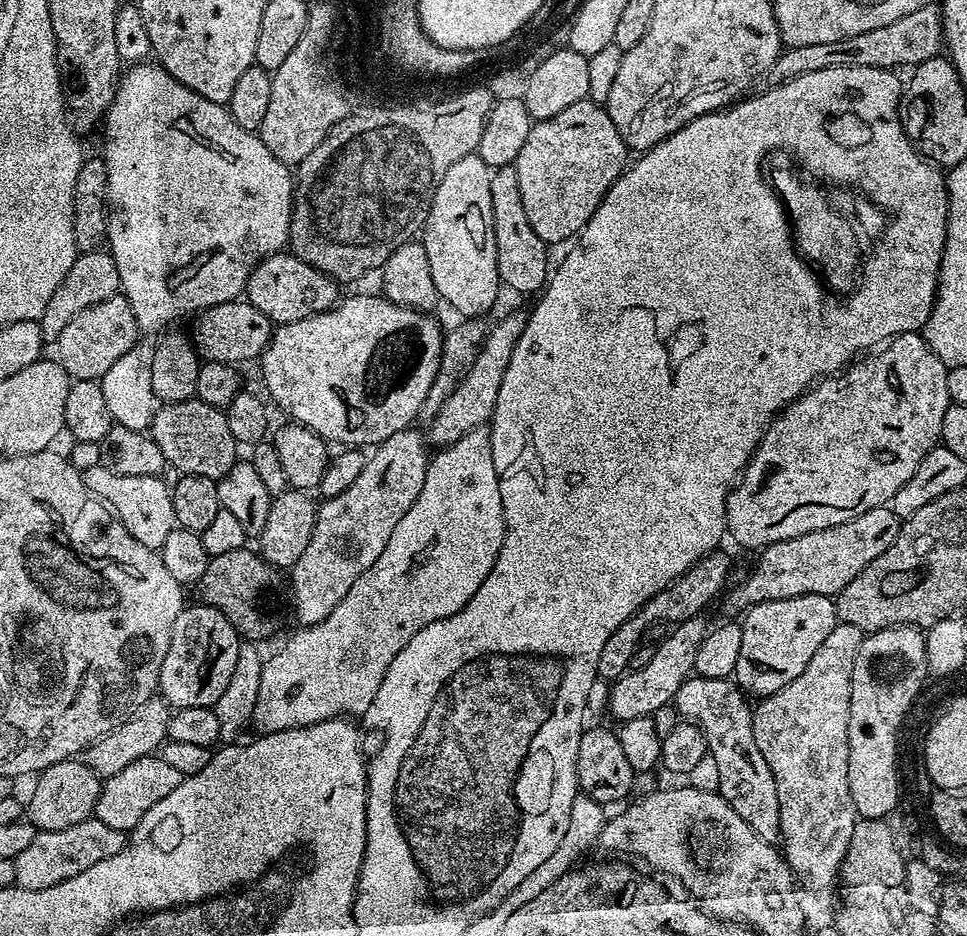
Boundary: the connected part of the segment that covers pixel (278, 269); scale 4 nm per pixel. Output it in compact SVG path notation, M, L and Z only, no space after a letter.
M281 250L257 264L248 279L246 299L249 304L262 310L262 314L266 314L266 318L270 318L273 325L279 326L310 318L334 307L338 302L336 288L337 281L314 270L314 266L302 262L297 256L292 255L291 251Z

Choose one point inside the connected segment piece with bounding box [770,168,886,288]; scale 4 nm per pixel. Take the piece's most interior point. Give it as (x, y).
(831, 227)

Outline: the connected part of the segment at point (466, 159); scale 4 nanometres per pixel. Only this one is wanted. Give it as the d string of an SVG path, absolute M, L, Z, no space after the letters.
M475 154L458 158L450 170L446 170L446 178L436 183L436 193L432 195L432 205L428 211L428 220L422 229L422 243L426 250L426 258L430 258L430 275L434 277L437 297L444 300L464 318L480 318L496 304L502 293L500 275L498 274L498 258L494 242L494 214L490 206L490 182L493 169L488 167L482 158Z

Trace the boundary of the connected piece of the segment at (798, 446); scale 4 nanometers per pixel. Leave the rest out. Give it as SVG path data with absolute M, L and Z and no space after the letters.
M907 332L888 341L875 354L865 355L849 364L843 374L835 378L821 379L804 395L793 400L765 430L764 437L760 439L760 444L756 447L756 453L748 459L747 466L740 473L738 483L728 494L727 535L733 536L744 548L763 550L774 542L798 538L814 530L826 530L830 526L844 524L858 514L866 514L866 510L885 507L892 501L894 494L898 494L898 490L902 490L902 486L910 482L910 474L918 470L918 462L922 462L922 458L926 458L929 450L941 443L942 418L946 418L946 410L951 401L950 392L947 389L948 371L948 365L942 362L942 358L938 358L938 354L934 354L934 350L930 350L930 346L924 341L920 332Z

